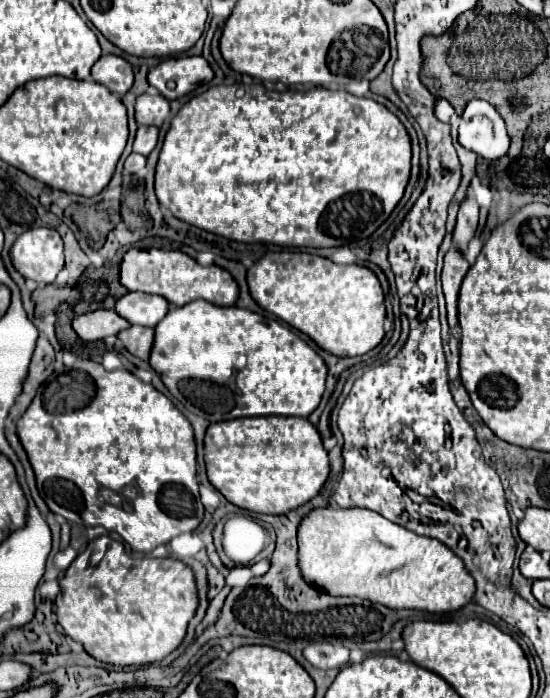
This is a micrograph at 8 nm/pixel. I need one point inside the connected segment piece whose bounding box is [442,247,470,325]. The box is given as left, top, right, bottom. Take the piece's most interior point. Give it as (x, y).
(455, 265)

